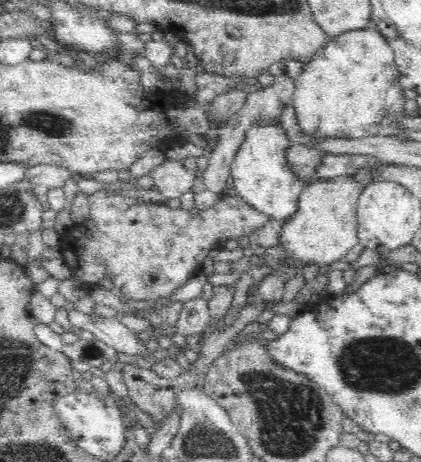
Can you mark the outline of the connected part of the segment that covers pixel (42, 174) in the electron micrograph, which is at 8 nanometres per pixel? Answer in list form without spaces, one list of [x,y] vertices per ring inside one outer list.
[[[51,164],[32,166],[24,171],[24,179],[30,182],[31,194],[42,204],[44,210],[51,208],[50,203],[48,203],[48,191],[54,188],[63,188],[66,180],[72,176],[67,168],[51,166]]]

